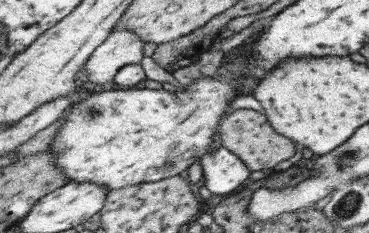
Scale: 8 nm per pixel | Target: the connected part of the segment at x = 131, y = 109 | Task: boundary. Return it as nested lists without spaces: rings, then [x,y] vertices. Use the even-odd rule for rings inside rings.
[[[268,21],[251,40],[245,39],[236,49],[223,56],[222,65],[216,75],[204,76],[197,74],[190,85],[181,91],[164,91],[148,88],[104,88],[96,90],[84,100],[76,100],[70,111],[65,115],[67,120],[61,131],[51,142],[50,149],[58,158],[59,167],[67,173],[70,181],[79,183],[97,183],[110,191],[123,189],[129,185],[153,183],[175,177],[181,171],[189,169],[198,157],[209,153],[209,145],[213,143],[213,135],[218,132],[217,125],[222,123],[229,103],[239,95],[247,95],[253,91],[253,83],[258,83],[247,73],[250,67],[251,48],[267,30]]]

